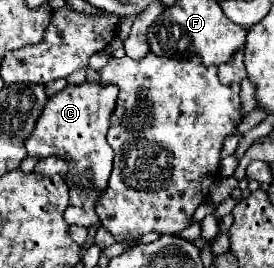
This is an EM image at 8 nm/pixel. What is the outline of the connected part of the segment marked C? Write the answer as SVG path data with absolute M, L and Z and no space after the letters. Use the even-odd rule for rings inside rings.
M83 82L83 84L67 84L61 92L51 96L41 112L35 130L25 140L25 148L29 156L51 156L57 154L69 160L67 186L69 186L69 208L65 210L65 220L77 226L93 226L99 222L95 214L95 202L105 190L113 168L113 148L107 144L109 118L115 108L119 88L115 84L99 84L99 82Z

